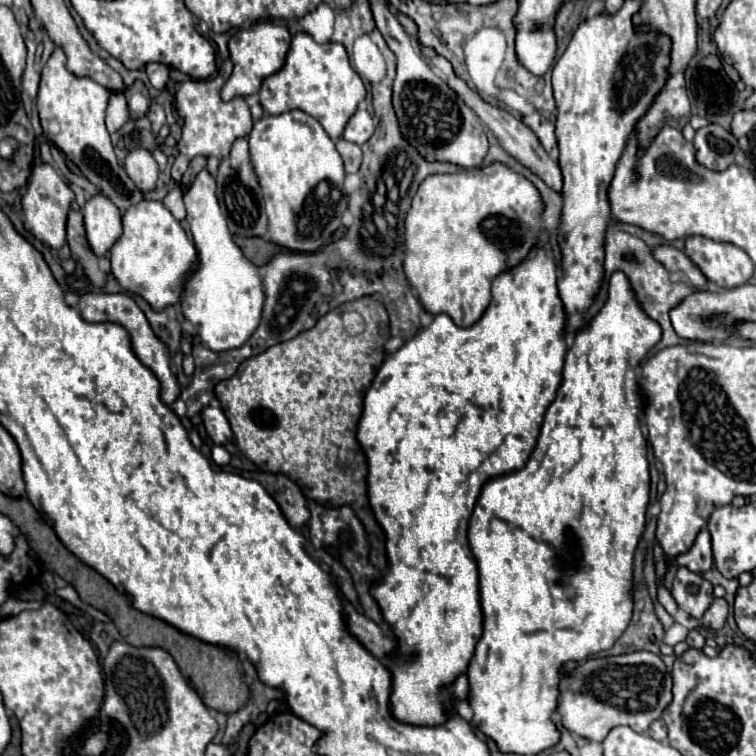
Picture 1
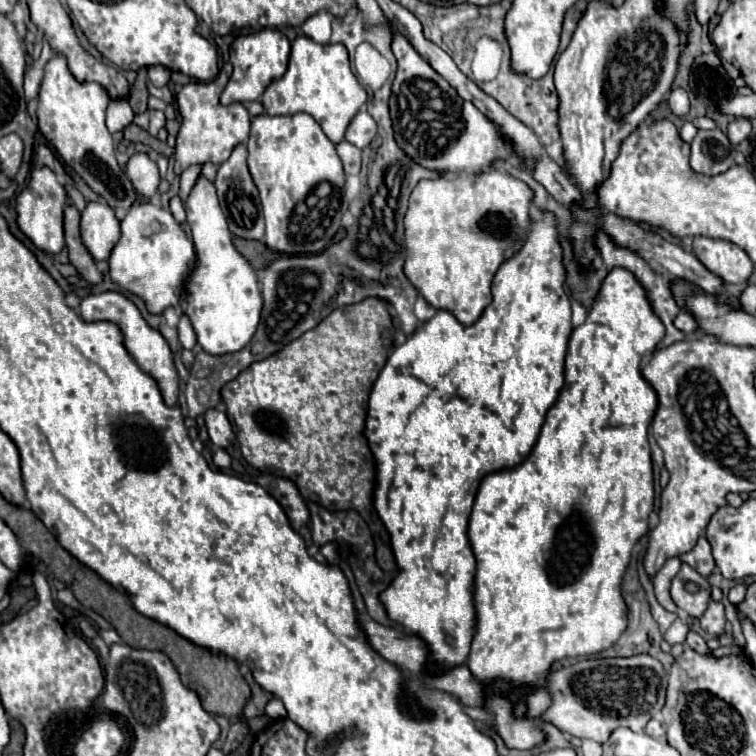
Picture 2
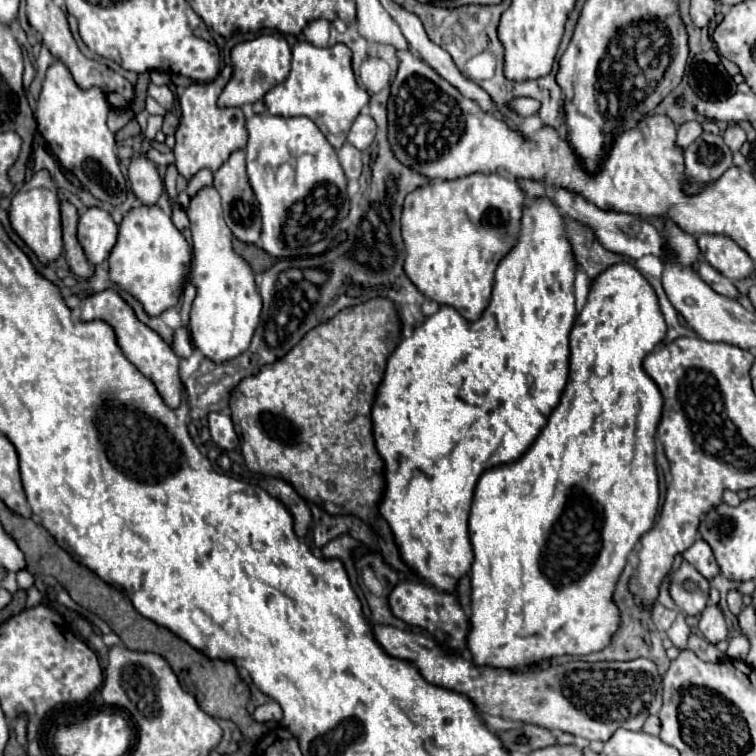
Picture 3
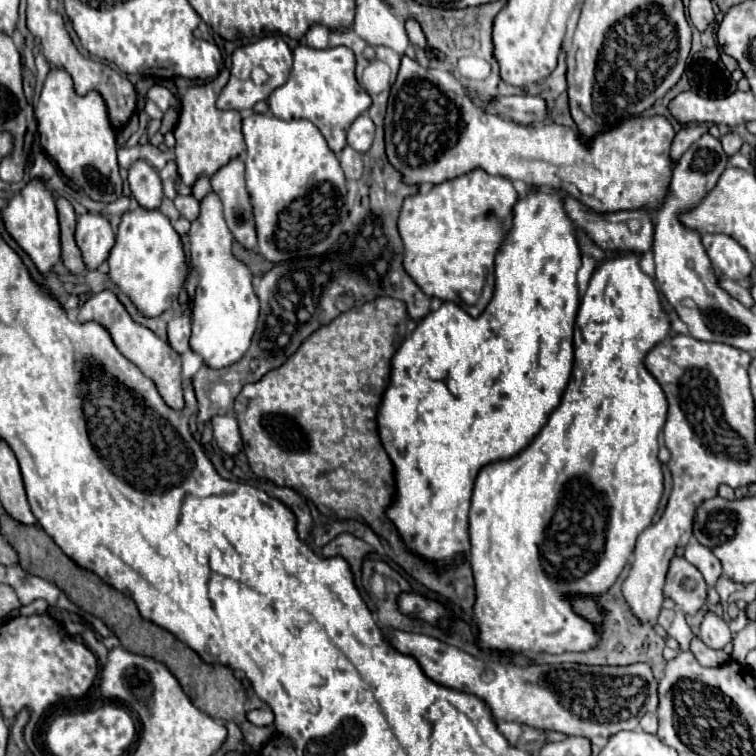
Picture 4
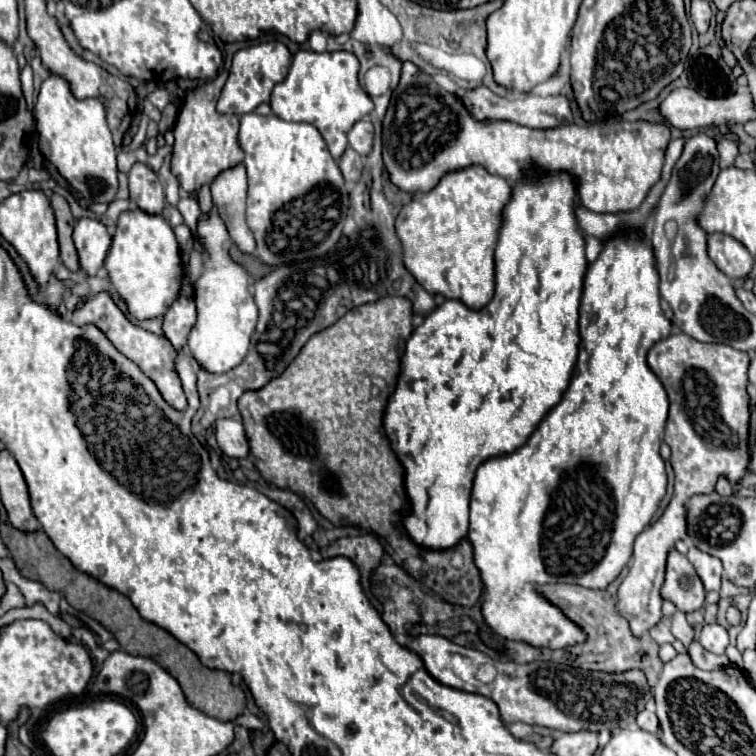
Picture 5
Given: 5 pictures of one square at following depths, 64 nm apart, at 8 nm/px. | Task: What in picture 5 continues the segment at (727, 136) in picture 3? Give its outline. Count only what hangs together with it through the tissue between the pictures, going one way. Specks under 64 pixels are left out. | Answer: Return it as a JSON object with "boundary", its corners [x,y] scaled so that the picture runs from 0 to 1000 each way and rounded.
{"boundary":[[[958,183],[950,188],[950,201],[952,201],[952,222],[963,222],[976,206],[976,190],[971,185]]]}

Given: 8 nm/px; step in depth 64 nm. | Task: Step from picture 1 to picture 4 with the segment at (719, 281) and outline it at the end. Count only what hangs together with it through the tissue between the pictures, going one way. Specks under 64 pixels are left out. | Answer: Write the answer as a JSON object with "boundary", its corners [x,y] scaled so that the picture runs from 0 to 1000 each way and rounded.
{"boundary":[[[929,310],[931,331],[942,352],[966,370],[981,370],[992,365],[997,349],[989,333],[963,310]]]}

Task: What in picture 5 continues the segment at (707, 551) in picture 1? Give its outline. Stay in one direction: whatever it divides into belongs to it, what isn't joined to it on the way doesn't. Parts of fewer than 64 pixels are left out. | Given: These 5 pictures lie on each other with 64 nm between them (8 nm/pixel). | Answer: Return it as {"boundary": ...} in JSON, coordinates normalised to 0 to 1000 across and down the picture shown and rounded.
{"boundary":[[[913,722],[913,728],[910,728],[907,735],[915,743],[915,749],[921,751],[923,762],[929,765],[934,783],[950,780],[952,778],[952,765],[955,765],[955,743],[950,738],[929,730],[921,722]]]}

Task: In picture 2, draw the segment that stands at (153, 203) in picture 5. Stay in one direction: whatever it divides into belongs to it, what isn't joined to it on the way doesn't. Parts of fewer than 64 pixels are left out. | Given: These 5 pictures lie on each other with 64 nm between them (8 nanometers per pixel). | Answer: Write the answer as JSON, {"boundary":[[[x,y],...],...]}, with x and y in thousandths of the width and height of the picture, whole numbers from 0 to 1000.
{"boundary":[[[190,201],[175,204],[167,217],[167,233],[172,235],[185,259],[201,262],[209,254],[209,241],[212,241],[209,220],[196,204]]]}

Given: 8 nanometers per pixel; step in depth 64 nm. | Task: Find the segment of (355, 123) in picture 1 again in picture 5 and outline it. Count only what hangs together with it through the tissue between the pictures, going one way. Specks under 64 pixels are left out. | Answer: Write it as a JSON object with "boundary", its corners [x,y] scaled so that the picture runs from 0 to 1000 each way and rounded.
{"boundary":[[[487,156],[474,159],[460,175],[460,188],[476,206],[484,206],[492,198],[492,185],[495,185],[495,167]]]}

